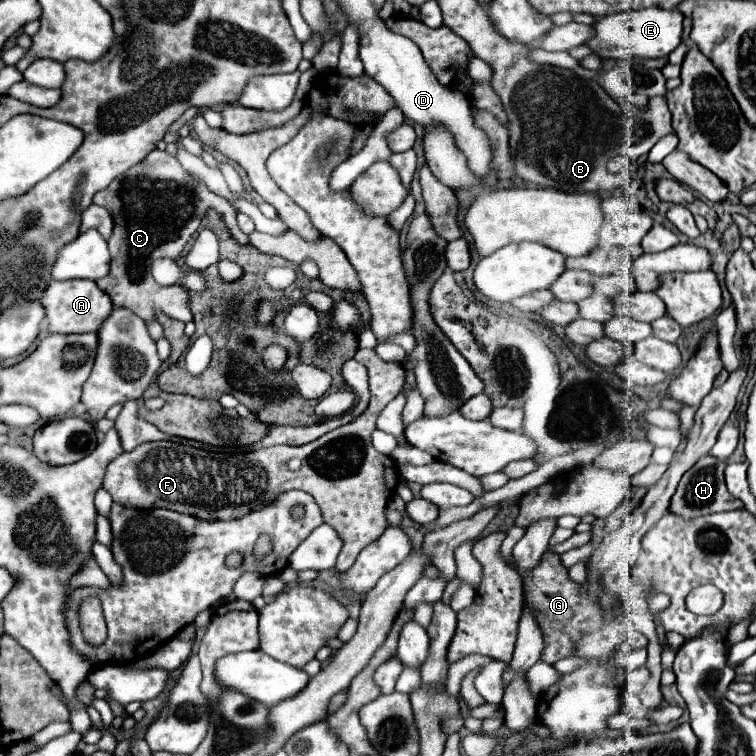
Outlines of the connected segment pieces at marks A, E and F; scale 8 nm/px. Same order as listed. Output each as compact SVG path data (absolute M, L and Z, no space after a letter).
M52 280L50 286L44 290L40 302L46 310L50 332L58 332L58 334L96 332L112 312L112 300L106 296L106 292L102 292L96 286L96 282L90 280L66 280L66 282Z
M642 8L636 12L618 12L608 14L596 20L594 24L596 36L588 42L594 54L600 58L666 58L672 50L682 44L684 34L684 16L678 10L664 10L664 8Z
M360 348L354 356L360 364L368 368L370 376L370 406L364 414L354 418L352 422L320 436L318 440L304 444L304 446L274 446L274 448L260 448L248 454L226 454L226 452L208 452L192 446L184 446L178 442L146 442L132 452L124 452L118 458L114 458L104 476L104 488L112 494L114 502L130 508L168 508L184 514L198 516L200 520L234 520L242 518L252 510L260 510L262 506L270 504L280 492L286 490L304 490L312 494L318 500L318 506L322 508L324 522L330 524L338 536L342 538L344 546L338 554L336 568L342 572L354 564L358 558L358 552L366 548L366 544L378 540L382 532L386 530L386 502L398 486L398 472L396 464L380 454L372 446L372 432L376 430L376 418L382 408L394 400L404 382L406 382L406 370L402 364L386 364L384 360L378 360L378 354L372 348Z

